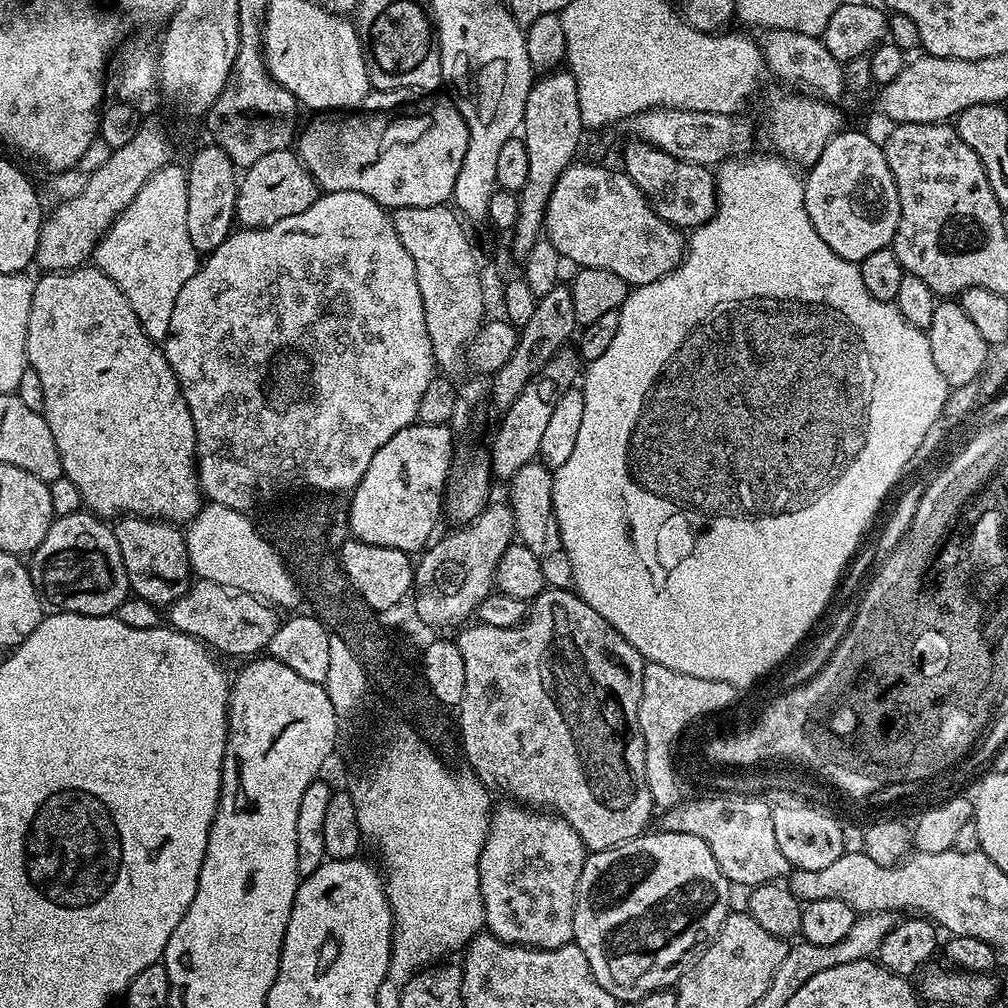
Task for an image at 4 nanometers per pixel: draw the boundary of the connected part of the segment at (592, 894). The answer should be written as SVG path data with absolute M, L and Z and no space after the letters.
M645 831L644 835L636 836L633 840L627 840L613 848L591 853L585 859L582 874L578 878L576 905L574 906L574 942L580 947L582 954L586 954L586 962L590 962L590 970L594 974L598 986L602 986L602 990L606 990L606 994L610 994L618 1002L624 1002L624 1000L635 1002L659 988L672 988L678 980L677 973L672 973L672 967L687 952L695 953L701 946L711 942L720 933L720 927L726 922L729 911L733 907L732 896L728 893L730 881L722 874L718 862L714 862L714 854L710 854L710 846L706 846L706 842L702 842L702 838L681 832L652 831Z

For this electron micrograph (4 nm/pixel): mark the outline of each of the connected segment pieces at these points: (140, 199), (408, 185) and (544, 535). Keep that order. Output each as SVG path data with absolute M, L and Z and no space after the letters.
M175 162L160 168L138 190L134 202L108 227L108 232L96 243L95 267L116 283L126 294L142 330L153 342L162 342L170 330L170 314L182 286L190 282L198 267L198 253L186 231L186 194L188 173Z
M373 90L364 99L359 110L352 110L347 114L320 114L312 119L316 120L310 121L305 128L303 125L302 131L299 133L298 144L300 140L300 148L298 147L298 155L301 162L306 166L308 173L314 178L316 187L321 193L354 190L358 194L366 194L366 198L374 198L374 202L378 202L381 208L385 210L425 208L426 206L448 204L451 201L454 182L458 178L458 169L462 167L462 154L466 154L466 146L468 145L468 127L462 118L462 114L457 110L451 99L444 97L443 100L440 94L413 94L408 90L399 92Z
M533 462L522 466L507 481L507 503L512 506L516 530L515 539L538 558L538 566L542 566L542 578L549 588L571 589L572 567L570 566L570 554L562 546L562 534L558 530L558 518L554 514L554 502L552 501L552 477L553 473L540 462Z

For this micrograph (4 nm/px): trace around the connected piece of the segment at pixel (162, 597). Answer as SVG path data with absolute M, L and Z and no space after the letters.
M121 516L114 524L129 589L135 595L137 592L146 603L157 604L160 610L167 609L169 604L186 594L193 575L184 532L176 528L179 527L167 520L143 516Z

